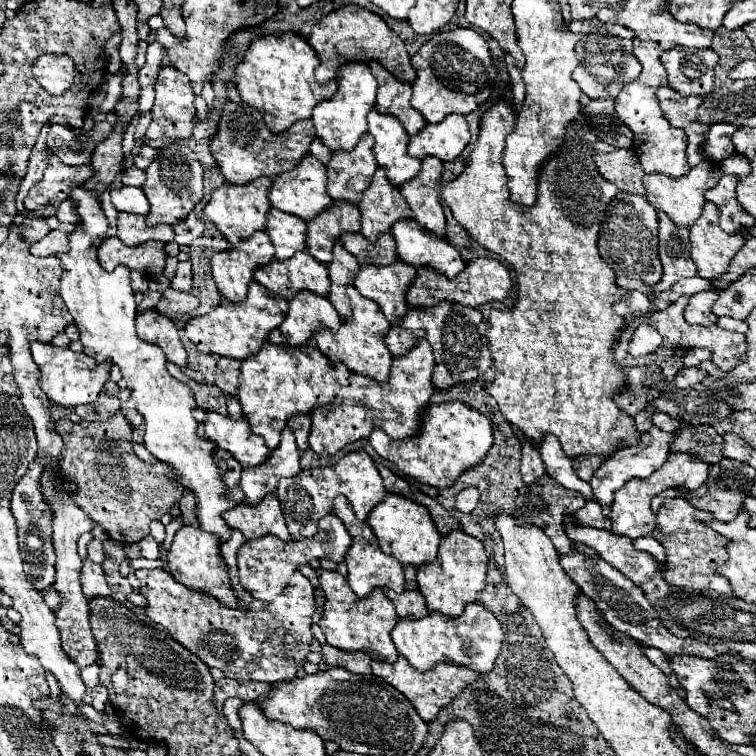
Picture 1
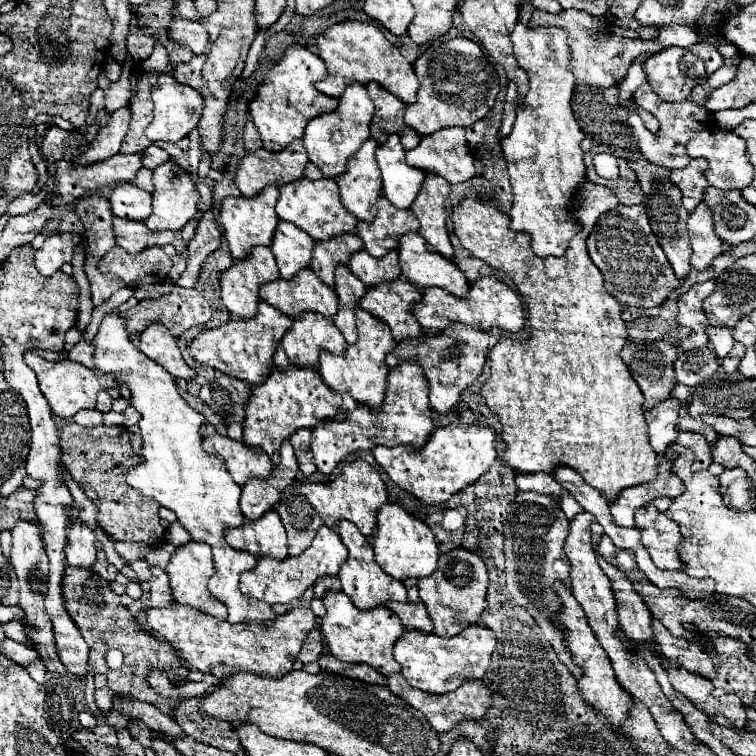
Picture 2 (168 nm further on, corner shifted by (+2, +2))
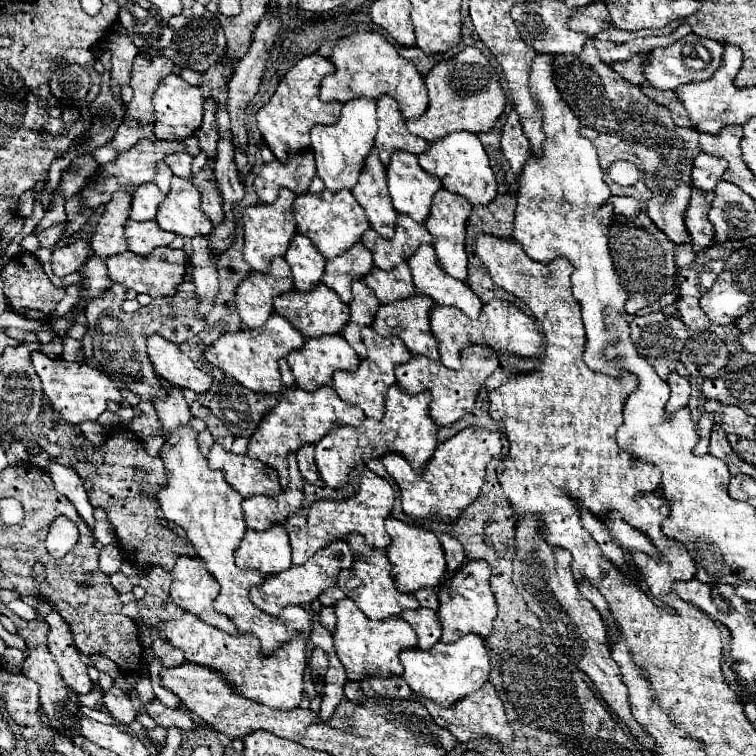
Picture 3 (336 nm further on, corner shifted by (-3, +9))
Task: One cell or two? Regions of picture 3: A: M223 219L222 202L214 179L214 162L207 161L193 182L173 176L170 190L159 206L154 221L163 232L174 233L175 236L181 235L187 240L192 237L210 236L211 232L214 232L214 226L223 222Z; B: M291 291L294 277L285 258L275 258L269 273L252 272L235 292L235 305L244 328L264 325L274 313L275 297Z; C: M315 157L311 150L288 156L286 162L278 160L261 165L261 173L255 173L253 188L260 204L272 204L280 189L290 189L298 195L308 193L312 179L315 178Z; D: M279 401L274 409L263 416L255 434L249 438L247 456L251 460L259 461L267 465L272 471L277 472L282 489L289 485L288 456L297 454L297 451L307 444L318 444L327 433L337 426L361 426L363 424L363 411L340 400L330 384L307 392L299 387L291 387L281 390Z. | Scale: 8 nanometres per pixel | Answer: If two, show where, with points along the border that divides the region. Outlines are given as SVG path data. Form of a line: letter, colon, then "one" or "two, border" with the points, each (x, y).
A: two, border (192, 182), (200, 195), (200, 205), (203, 212), (214, 225)
B: one
C: one
D: one

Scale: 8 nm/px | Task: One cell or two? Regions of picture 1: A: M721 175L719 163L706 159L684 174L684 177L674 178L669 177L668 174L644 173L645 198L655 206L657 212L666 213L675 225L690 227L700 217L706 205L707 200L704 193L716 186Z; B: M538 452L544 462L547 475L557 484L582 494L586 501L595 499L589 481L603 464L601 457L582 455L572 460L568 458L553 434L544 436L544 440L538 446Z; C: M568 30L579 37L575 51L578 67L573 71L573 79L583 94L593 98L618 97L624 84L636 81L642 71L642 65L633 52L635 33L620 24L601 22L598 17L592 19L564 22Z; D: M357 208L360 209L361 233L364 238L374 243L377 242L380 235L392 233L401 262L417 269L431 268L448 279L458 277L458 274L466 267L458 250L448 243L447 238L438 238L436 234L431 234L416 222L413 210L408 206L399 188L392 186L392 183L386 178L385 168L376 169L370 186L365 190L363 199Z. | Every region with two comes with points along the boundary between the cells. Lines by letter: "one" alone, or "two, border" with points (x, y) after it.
A: one
B: two, border (573, 460), (572, 467), (575, 473), (588, 481)
C: one
D: two, border (413, 218), (399, 219), (391, 227), (391, 232)

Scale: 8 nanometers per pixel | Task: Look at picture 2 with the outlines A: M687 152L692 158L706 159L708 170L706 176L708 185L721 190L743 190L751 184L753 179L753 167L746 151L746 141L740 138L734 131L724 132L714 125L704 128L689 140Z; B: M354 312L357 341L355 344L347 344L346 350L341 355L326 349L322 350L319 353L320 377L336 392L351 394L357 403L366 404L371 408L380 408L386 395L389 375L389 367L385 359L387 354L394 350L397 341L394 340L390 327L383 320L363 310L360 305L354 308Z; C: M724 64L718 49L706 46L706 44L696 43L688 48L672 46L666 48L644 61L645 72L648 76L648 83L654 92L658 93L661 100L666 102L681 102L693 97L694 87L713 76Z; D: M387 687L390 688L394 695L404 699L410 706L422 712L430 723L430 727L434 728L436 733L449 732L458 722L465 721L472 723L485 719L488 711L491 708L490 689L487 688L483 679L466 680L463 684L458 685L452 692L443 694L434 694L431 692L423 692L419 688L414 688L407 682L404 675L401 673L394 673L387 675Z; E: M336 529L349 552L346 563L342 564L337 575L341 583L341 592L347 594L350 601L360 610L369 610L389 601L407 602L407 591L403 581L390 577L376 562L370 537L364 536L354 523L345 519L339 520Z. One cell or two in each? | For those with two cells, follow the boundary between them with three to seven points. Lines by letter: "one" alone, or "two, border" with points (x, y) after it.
A: one
B: one
C: one
D: one
E: one

